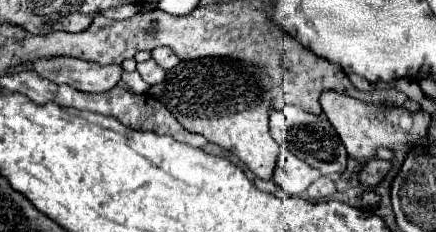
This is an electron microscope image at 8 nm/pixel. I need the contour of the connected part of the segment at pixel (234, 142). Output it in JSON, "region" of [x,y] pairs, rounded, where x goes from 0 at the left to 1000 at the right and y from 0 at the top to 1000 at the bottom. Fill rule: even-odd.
{"region":[[[456,254],[456,263],[415,263],[392,306],[383,306],[383,332],[374,358],[342,384],[342,401],[356,427],[369,427],[378,461],[406,504],[406,522],[438,573],[466,582],[475,608],[498,616],[511,642],[525,642],[534,668],[544,668],[589,763],[622,772],[631,737],[635,668],[644,659],[644,625],[617,582],[617,478],[622,478],[622,409],[603,392],[603,358],[594,332],[594,297],[580,280],[557,280],[548,263],[530,254]]]}

